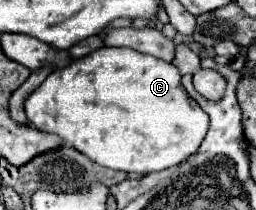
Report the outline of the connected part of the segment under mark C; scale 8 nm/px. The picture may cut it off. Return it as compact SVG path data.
M105 46L95 54L91 52L89 56L75 60L63 70L51 72L45 82L25 100L25 114L33 126L43 132L57 134L69 148L77 148L93 162L111 170L139 176L161 172L185 162L193 152L197 152L209 130L209 116L185 92L179 70L169 62L131 48Z

